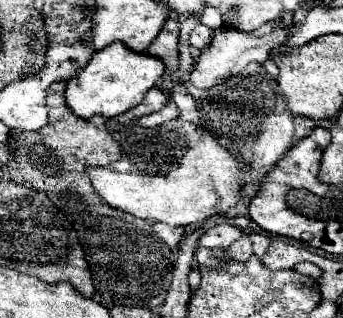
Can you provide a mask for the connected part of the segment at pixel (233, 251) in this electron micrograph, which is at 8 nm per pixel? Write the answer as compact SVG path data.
M242 233L230 246L228 253L230 257L226 259L234 259L234 261L248 261L252 255L252 245L250 245L250 235Z

